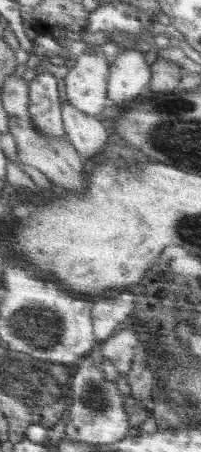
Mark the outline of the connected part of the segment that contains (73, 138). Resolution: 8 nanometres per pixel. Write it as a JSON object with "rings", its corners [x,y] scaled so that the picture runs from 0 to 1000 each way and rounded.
{"rings":[[[343,226],[308,232],[318,283],[328,305],[423,354],[483,347],[483,341],[522,327],[532,292],[502,279],[498,261],[433,254],[393,241],[363,239]]]}

